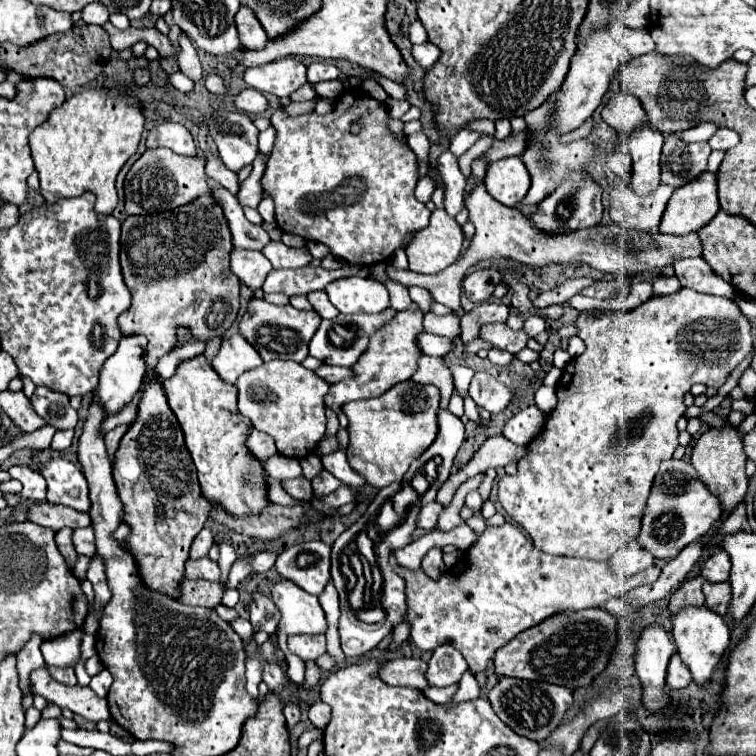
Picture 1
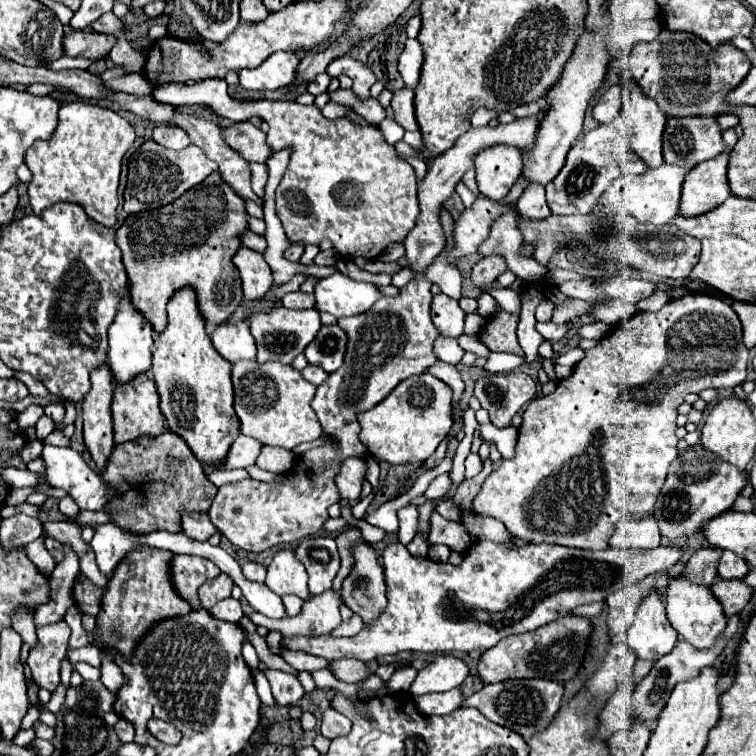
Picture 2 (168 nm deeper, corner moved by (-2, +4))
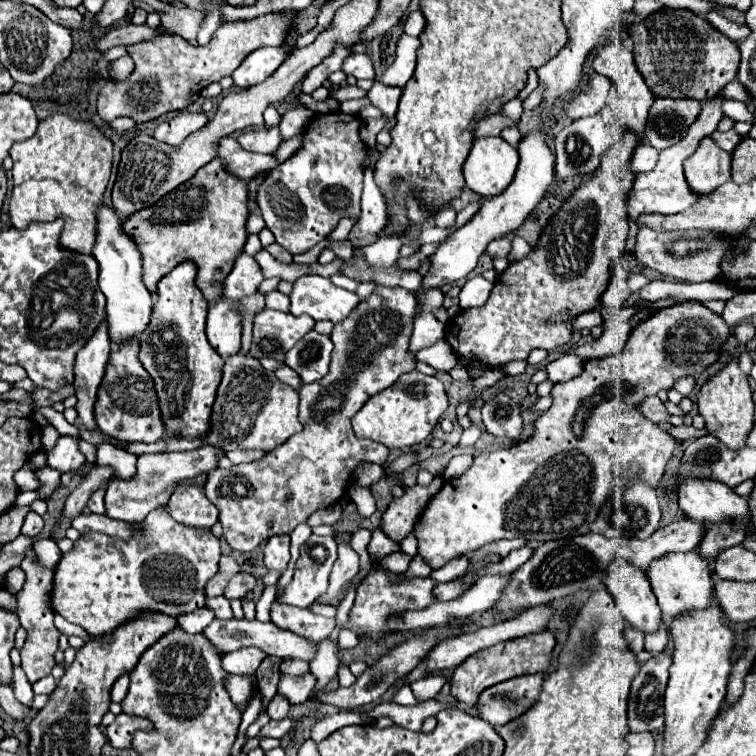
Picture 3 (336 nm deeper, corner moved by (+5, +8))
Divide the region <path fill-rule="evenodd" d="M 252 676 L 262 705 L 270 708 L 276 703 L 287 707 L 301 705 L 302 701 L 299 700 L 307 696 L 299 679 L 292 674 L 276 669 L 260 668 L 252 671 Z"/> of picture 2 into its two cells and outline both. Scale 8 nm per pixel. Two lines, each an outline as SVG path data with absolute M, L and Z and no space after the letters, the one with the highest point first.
M263 668L252 671L252 676L257 695L259 695L259 699L261 700L262 705L270 706L270 708L273 708L276 702L275 699L273 699L271 687L267 681L267 678L265 677Z
M276 669L264 670L264 674L270 684L273 699L279 706L294 707L302 704L299 700L307 695L296 676Z

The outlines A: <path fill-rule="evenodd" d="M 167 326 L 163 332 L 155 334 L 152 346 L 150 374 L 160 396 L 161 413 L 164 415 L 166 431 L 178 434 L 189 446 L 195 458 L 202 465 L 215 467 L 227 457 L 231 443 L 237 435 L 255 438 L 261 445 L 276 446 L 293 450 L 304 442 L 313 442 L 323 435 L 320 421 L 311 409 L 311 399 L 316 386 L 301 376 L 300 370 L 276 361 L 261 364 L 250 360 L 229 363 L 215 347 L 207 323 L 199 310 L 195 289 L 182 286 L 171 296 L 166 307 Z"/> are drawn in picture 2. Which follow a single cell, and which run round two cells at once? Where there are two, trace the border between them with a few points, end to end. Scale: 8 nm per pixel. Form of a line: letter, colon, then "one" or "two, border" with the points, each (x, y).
A: two, border (232, 363), (230, 374), (233, 389), (233, 410), (239, 422), (239, 433)

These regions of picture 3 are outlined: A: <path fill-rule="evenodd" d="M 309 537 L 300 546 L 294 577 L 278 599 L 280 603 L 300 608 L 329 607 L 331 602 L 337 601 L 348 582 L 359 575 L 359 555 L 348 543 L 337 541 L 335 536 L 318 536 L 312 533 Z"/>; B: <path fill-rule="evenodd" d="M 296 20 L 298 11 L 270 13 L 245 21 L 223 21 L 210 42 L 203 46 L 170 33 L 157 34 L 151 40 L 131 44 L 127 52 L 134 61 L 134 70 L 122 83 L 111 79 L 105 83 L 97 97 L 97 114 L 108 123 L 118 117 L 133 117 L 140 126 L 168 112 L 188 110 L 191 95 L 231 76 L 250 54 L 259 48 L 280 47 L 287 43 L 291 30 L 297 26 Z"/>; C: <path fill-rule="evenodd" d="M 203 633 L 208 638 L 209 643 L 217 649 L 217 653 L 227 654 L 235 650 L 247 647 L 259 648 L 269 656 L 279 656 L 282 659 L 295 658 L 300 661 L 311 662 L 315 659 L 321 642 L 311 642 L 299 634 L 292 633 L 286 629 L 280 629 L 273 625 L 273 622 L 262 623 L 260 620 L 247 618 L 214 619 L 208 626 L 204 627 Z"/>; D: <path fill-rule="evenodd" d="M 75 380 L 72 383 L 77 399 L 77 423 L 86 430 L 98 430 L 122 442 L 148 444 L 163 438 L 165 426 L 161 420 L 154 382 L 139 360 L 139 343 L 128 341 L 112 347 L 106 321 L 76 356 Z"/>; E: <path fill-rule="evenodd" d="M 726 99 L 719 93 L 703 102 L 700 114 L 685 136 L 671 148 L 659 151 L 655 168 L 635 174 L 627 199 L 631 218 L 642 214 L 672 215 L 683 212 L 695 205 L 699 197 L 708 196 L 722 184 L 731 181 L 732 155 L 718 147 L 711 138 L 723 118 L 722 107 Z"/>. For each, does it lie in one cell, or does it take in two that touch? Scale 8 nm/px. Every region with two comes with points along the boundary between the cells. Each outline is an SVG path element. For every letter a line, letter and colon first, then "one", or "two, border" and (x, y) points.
A: two, border (337, 541), (336, 559), (331, 565), (326, 590), (314, 601), (314, 605)
B: one
C: one
D: two, border (112, 347), (104, 368), (103, 377), (96, 390), (96, 399), (92, 410), (98, 428)
E: two, border (710, 136), (707, 135), (682, 162), (682, 173), (685, 182), (699, 196)

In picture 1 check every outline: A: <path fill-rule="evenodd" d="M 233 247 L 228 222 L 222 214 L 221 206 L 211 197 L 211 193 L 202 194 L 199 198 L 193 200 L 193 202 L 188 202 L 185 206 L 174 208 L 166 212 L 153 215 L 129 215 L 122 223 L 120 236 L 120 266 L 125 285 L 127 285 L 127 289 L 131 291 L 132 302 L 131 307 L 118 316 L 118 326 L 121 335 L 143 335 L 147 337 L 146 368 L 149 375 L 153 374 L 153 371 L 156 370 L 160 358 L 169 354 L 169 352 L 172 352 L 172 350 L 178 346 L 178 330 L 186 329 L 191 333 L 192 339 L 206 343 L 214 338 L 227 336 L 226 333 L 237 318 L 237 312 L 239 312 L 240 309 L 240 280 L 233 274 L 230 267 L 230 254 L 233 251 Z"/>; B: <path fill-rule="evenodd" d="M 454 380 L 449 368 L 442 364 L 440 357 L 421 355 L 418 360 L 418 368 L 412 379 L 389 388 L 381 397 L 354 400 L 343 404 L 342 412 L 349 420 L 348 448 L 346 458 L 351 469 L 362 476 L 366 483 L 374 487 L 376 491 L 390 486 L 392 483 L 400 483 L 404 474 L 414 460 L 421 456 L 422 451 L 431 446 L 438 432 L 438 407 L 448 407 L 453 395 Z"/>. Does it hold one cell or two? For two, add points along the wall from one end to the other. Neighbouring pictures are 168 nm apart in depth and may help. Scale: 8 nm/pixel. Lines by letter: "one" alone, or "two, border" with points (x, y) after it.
A: one
B: two, border (412, 380), (434, 385), (439, 390), (440, 406)

